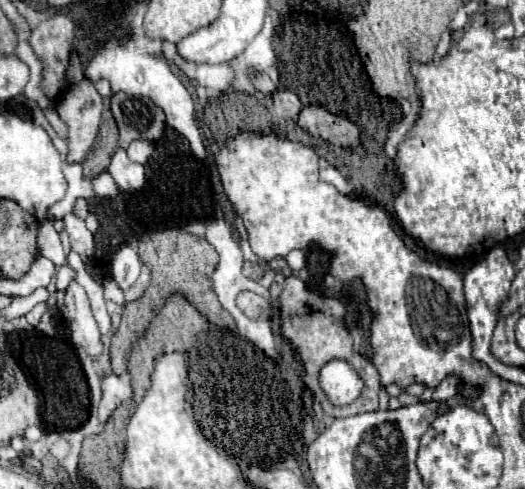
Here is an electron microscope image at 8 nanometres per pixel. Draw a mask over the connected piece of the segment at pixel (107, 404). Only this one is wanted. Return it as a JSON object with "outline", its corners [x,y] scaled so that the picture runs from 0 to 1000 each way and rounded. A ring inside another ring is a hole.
{"outline":[[[202,763],[194,771],[194,816],[190,816],[190,836],[187,853],[190,865],[202,865],[213,840],[232,824],[251,812],[251,791],[248,791],[248,771],[244,767],[217,767]]]}

